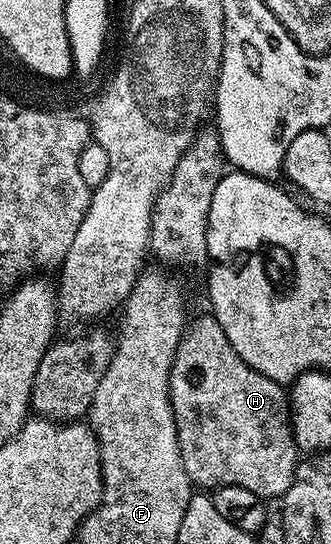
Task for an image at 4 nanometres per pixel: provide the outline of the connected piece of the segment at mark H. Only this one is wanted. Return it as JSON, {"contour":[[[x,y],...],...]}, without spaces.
{"contour":[[[211,313],[199,316],[194,323],[192,320],[182,334],[177,346],[177,352],[173,354],[173,364],[169,374],[169,400],[171,401],[171,409],[173,410],[175,425],[177,426],[177,440],[181,446],[183,469],[194,488],[216,489],[218,487],[226,487],[227,485],[239,485],[239,489],[251,489],[251,493],[261,496],[266,501],[272,501],[276,495],[277,498],[285,496],[287,489],[293,483],[293,475],[297,472],[297,464],[299,462],[299,452],[297,450],[297,442],[293,436],[293,425],[289,414],[289,396],[286,388],[280,383],[271,381],[271,377],[263,377],[263,373],[251,369],[247,365],[247,361],[243,361],[239,357],[239,353],[235,353],[235,349],[231,349],[231,341],[227,341],[227,333],[223,333],[219,321]]]}

